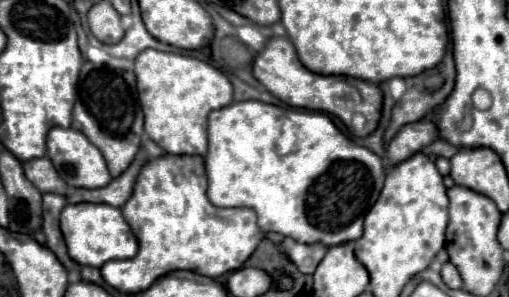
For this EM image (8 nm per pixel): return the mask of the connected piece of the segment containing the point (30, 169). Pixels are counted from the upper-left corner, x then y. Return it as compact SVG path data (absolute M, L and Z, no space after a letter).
M42 156L24 162L24 172L26 178L40 190L40 192L56 192L56 194L66 194L66 184L54 170L52 162Z

